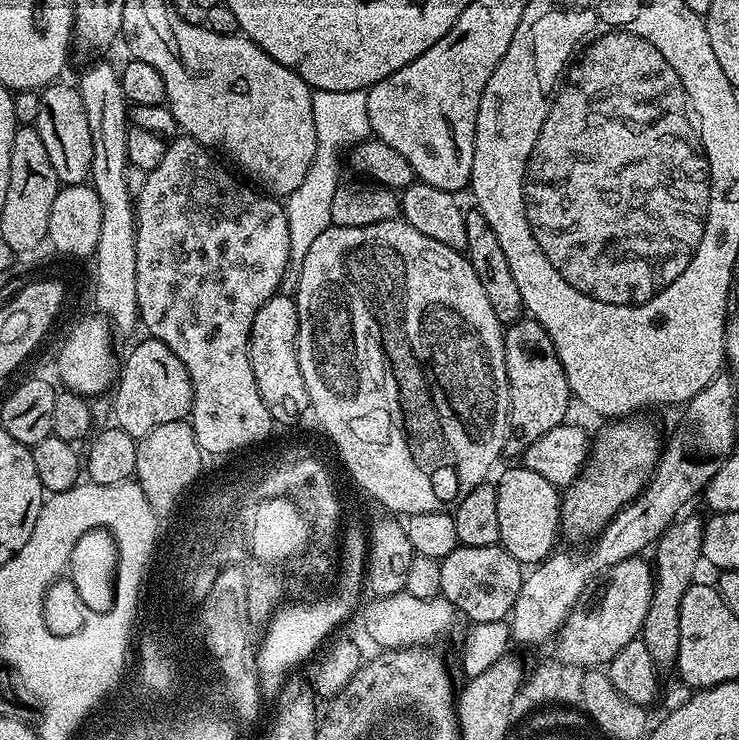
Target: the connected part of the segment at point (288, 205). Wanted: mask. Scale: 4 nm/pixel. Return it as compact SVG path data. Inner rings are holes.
M322 90L313 91L314 130L316 131L316 153L302 186L291 192L284 204L286 226L290 226L290 256L288 258L289 281L295 282L300 276L302 262L306 262L306 253L311 244L318 239L322 230L333 227L330 206L333 205L334 192L342 183L340 177L340 155L351 152L357 144L363 143L373 135L370 126L368 93L365 90Z

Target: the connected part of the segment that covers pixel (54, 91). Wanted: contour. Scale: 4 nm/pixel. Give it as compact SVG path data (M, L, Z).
M65 82L49 84L40 92L42 110L38 110L35 127L42 134L42 143L50 153L54 174L58 174L61 185L82 184L89 179L92 170L92 139L90 122L86 118L86 106L82 106L79 87L72 88Z

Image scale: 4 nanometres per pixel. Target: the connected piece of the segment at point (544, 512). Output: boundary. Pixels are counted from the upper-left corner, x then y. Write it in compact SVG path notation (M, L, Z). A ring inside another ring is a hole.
M523 466L508 468L500 477L494 480L498 494L498 530L500 531L500 544L515 558L521 566L535 566L540 561L551 556L557 547L556 535L561 535L560 501L561 493L556 485L546 482L542 474L534 474L534 470Z

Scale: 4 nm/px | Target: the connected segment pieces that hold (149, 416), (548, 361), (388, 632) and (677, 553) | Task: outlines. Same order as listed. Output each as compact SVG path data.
M144 338L141 344L134 345L128 357L123 358L115 390L116 397L112 400L115 427L137 438L150 434L150 430L162 426L162 422L188 420L192 411L192 383L186 366L182 366L170 346L151 338Z
M521 318L507 325L504 334L504 357L510 390L510 410L508 411L508 431L510 439L506 445L509 453L519 453L528 448L542 434L550 434L554 426L565 423L568 403L574 397L566 382L562 362L552 345L552 339L537 320Z
M402 591L372 603L376 604L368 608L368 632L380 650L435 645L435 640L446 635L451 630L452 623L458 620L456 608L441 595L423 600L408 591Z
M688 516L677 519L670 525L654 545L654 583L650 610L644 619L642 639L654 658L657 669L675 669L678 658L678 610L682 610L682 594L697 579L696 567L701 567L702 534L705 517Z

